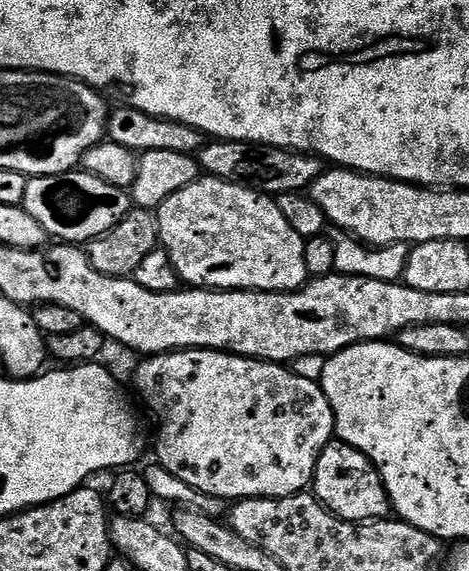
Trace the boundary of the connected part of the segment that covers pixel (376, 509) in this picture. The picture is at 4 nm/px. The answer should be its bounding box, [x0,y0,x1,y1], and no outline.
[312,441,391,523]

